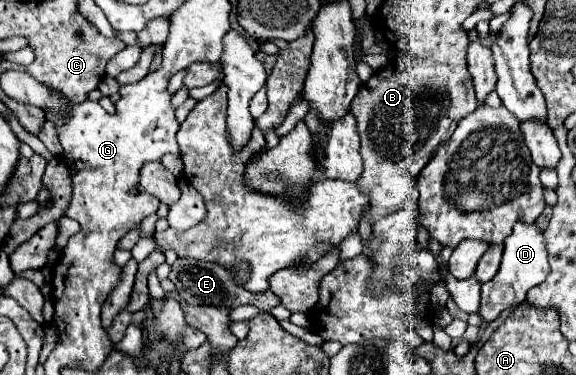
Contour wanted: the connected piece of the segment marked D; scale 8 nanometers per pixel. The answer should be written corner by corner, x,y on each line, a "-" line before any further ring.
519,221
513,225
513,233
503,241
503,261
497,271
497,275
481,285
481,311
479,315
485,321
493,321
499,317
501,311
517,307
521,301
525,301
525,295
531,287
545,281
551,267
549,267
549,255
547,255
547,243
545,243
545,231
537,223
525,223

